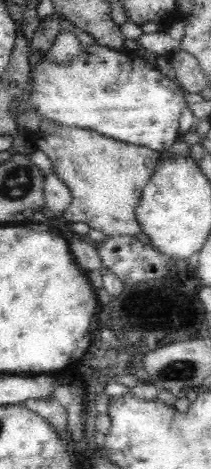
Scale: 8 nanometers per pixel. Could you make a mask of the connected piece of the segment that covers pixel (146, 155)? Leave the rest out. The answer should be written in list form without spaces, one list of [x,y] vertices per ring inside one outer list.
[[[42,119],[39,129],[26,133],[26,140],[43,150],[53,162],[53,171],[71,191],[71,202],[61,215],[69,222],[85,222],[90,228],[101,230],[106,236],[141,233],[136,208],[143,189],[153,176],[158,151],[133,144],[107,139],[97,131],[81,127],[66,127]]]

